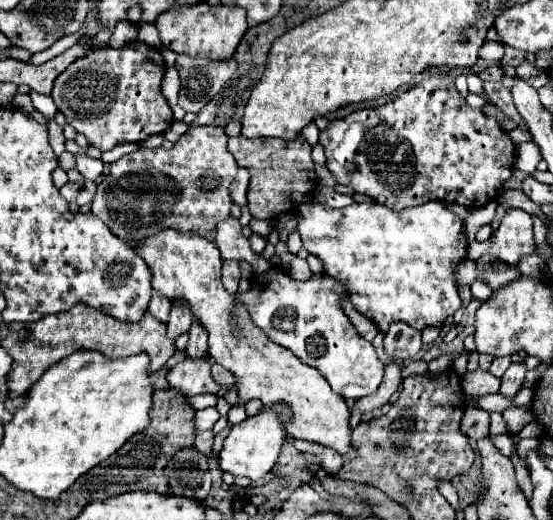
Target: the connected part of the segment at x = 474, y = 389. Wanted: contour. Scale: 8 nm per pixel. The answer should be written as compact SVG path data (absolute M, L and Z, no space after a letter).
M480 368L465 374L464 381L462 381L464 394L471 396L497 393L499 385L500 382L497 377L489 373L489 371L482 371Z

